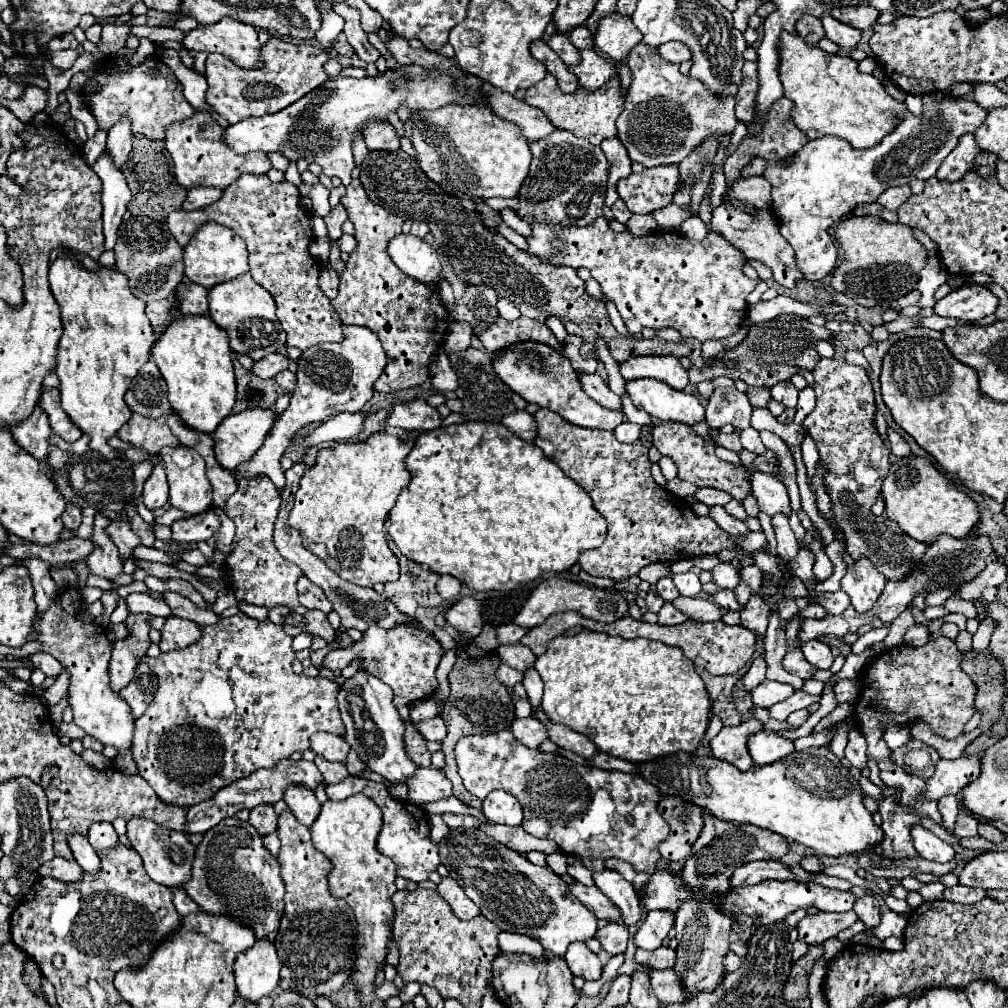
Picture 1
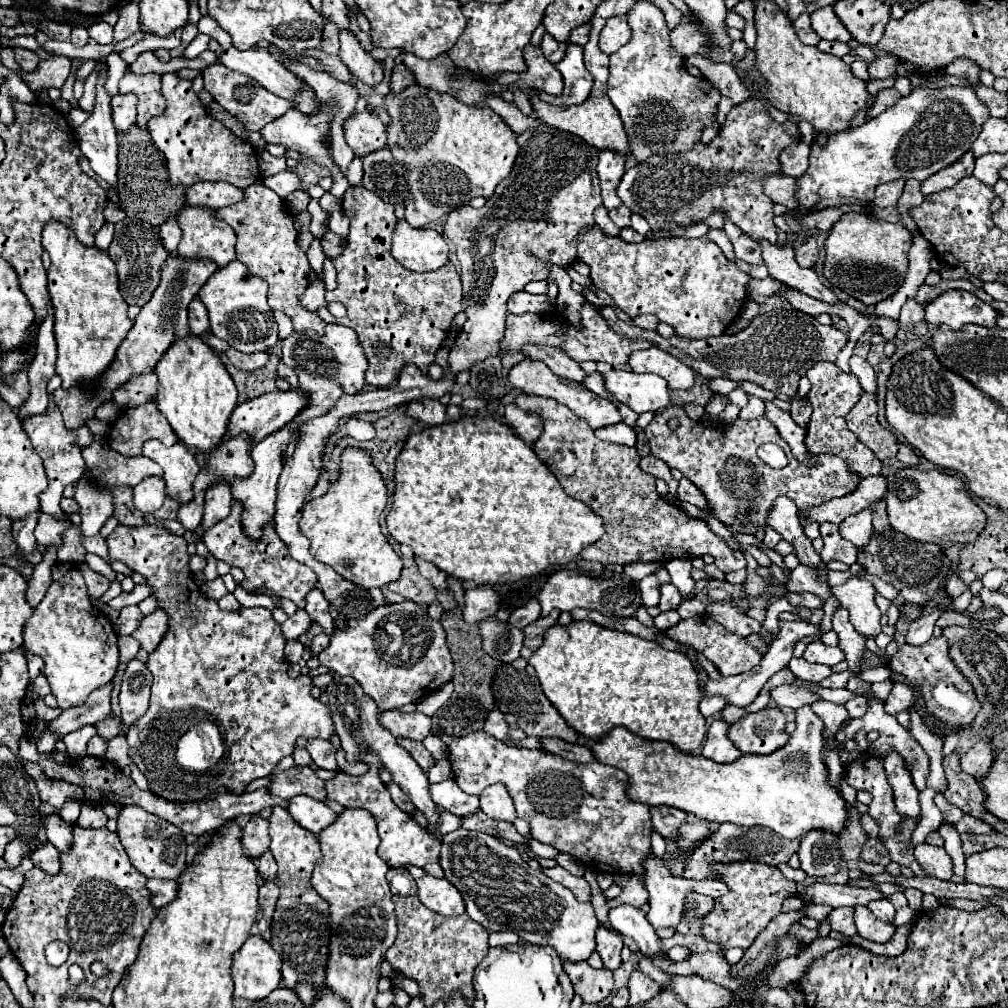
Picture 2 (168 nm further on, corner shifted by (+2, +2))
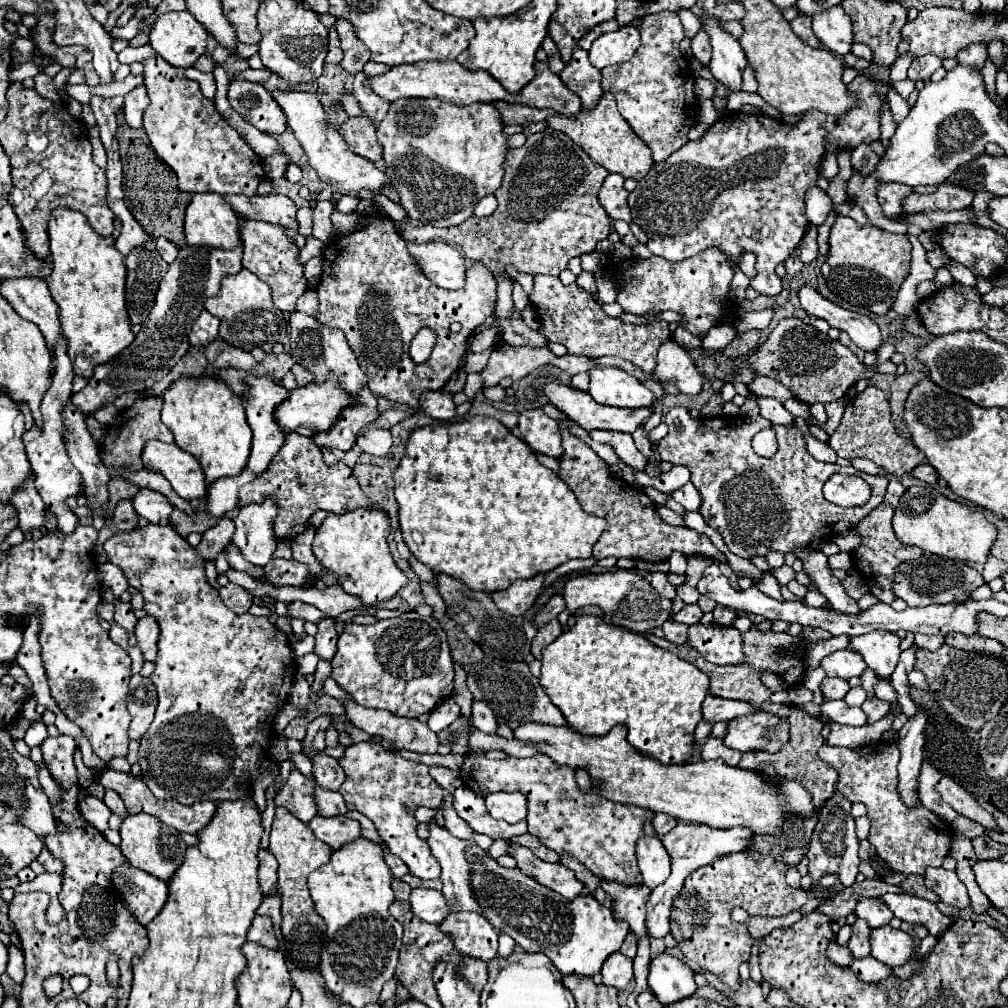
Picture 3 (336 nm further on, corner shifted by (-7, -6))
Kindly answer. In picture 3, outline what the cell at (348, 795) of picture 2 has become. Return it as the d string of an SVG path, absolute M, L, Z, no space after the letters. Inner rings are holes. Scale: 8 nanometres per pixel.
M355 743L345 749L343 757L339 759L347 779L341 785L339 793L343 795L347 809L359 811L369 817L387 849L397 855L407 867L409 873L421 879L437 879L441 875L441 865L433 859L427 841L417 837L415 811L418 807L425 806L437 809L443 797L443 789L429 775L429 767L419 761L403 759L401 755L385 751L379 743Z

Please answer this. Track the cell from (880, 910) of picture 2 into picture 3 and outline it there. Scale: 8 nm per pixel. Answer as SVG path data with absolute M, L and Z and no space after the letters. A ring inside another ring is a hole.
M861 897L857 901L855 915L859 919L865 919L871 929L883 927L883 925L887 925L893 919L893 913L889 911L889 907L877 897Z

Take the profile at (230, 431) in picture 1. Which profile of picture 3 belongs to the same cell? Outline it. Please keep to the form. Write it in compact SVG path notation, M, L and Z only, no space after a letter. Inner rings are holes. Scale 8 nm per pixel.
M333 381L309 383L305 387L297 387L295 391L291 391L289 399L277 407L275 415L279 425L285 431L295 431L299 425L303 425L321 433L321 431L329 431L329 427L333 427L333 423L341 417L341 411L345 411L345 407L351 407L353 403L355 403L355 397L345 395L345 391L341 391L341 387L337 387L337 383Z

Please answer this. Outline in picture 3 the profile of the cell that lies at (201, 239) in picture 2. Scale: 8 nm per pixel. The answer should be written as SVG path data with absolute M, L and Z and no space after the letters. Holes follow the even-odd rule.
M197 193L185 211L185 237L189 245L205 247L235 247L237 215L223 195Z

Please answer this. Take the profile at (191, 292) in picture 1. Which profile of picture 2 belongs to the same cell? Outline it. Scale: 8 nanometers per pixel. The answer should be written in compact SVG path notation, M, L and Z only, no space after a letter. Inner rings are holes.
M198 297L188 307L188 321L190 321L190 333L194 335L200 335L208 329L208 313Z

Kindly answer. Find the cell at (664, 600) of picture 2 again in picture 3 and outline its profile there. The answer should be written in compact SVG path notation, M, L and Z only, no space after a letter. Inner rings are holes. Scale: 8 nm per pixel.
M685 605L679 613L673 615L673 621L685 623L685 625L695 625L701 617L703 617L703 611L699 609L699 605Z

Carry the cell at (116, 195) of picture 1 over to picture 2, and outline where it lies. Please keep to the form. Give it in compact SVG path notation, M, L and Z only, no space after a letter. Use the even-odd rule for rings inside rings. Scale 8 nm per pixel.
M104 79L96 87L96 105L92 117L76 129L82 153L90 159L92 171L110 185L118 183L118 141L112 125L110 97L104 91Z

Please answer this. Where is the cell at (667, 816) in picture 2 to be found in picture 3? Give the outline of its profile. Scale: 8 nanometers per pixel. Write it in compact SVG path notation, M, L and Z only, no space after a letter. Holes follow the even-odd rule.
M655 813L653 815L653 829L655 829L657 835L665 835L675 825L677 825L677 819L673 819L671 815L665 815L665 813Z

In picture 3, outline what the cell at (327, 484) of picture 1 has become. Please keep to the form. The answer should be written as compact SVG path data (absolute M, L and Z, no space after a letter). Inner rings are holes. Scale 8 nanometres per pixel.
M355 509L345 515L329 513L317 529L313 555L327 571L337 573L339 587L343 587L345 593L359 597L365 605L375 605L379 601L389 601L407 583L407 575L395 565L389 553L387 535L389 517L385 511Z

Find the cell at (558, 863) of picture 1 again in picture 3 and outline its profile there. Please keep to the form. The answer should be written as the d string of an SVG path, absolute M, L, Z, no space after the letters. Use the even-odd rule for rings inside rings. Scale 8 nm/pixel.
M465 785L457 787L457 791L453 793L455 799L455 811L457 815L467 821L467 825L475 831L475 833L483 833L489 835L491 839L505 839L509 841L511 837L517 837L521 833L527 833L527 823L501 823L497 819L493 819L489 815L489 811L485 809L485 803L481 797L473 795L473 791Z

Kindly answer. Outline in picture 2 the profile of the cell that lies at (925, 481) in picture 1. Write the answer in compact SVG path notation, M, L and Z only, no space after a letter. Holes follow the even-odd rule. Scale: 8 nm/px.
M916 467L898 469L888 477L886 507L890 525L916 541L928 543L970 543L986 525L984 511L968 497L964 483L956 475L942 473L938 469L920 471Z

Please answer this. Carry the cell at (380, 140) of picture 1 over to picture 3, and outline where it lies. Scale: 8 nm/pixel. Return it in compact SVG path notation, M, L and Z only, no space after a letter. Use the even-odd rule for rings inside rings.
M365 115L359 117L349 117L341 127L339 133L343 135L345 143L349 145L349 149L373 163L381 161L381 145L377 143L375 137L375 127L373 123L369 123L369 119Z

